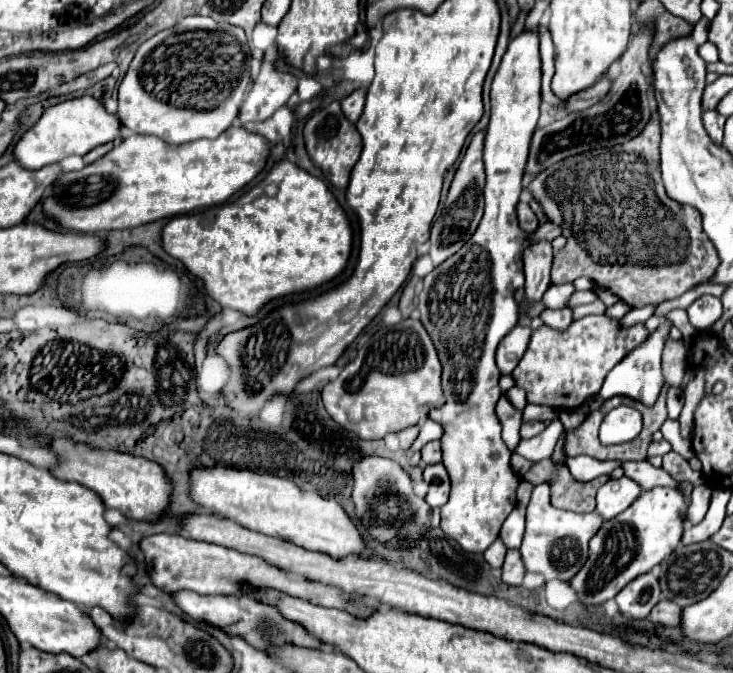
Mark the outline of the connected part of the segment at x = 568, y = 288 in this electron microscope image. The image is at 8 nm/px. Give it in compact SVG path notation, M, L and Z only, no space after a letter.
M552 284L548 290L546 290L546 294L544 294L544 304L548 306L548 308L566 308L568 306L568 300L570 300L570 296L576 292L576 288L574 288L574 284Z

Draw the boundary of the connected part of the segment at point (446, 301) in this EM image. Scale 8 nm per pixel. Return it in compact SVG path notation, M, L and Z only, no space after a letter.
M522 30L518 36L514 36L508 44L506 54L502 56L500 68L492 80L490 90L490 122L486 128L484 138L484 172L486 172L486 184L484 184L484 216L470 238L466 246L454 258L448 258L442 262L442 266L436 266L426 278L424 288L418 296L418 310L420 320L424 328L428 330L440 362L442 362L442 388L446 396L446 404L442 408L436 408L430 412L430 418L438 422L444 428L444 434L440 438L442 446L442 464L448 470L448 476L452 480L450 500L442 506L442 524L440 528L454 538L464 550L468 552L484 552L500 534L500 528L508 514L516 506L516 488L520 484L520 476L510 466L510 450L500 438L500 420L496 416L496 402L500 398L500 370L496 366L496 348L500 340L518 324L520 306L514 298L514 292L524 288L524 264L522 264L522 250L528 232L524 232L518 226L516 218L516 204L520 200L522 192L522 176L524 166L530 150L530 138L534 134L538 114L540 114L540 82L542 82L542 70L540 70L540 40L538 30Z

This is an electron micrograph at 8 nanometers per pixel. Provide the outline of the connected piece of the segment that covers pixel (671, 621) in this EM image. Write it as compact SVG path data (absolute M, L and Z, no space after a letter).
M660 600L652 612L650 612L650 618L662 626L678 626L682 624L682 608L680 606L674 606L674 602L666 602L666 600Z

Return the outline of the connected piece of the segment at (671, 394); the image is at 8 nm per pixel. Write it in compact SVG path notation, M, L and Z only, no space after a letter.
M670 388L666 392L666 408L668 408L668 418L670 420L678 420L680 412L684 406L684 394L680 388Z

